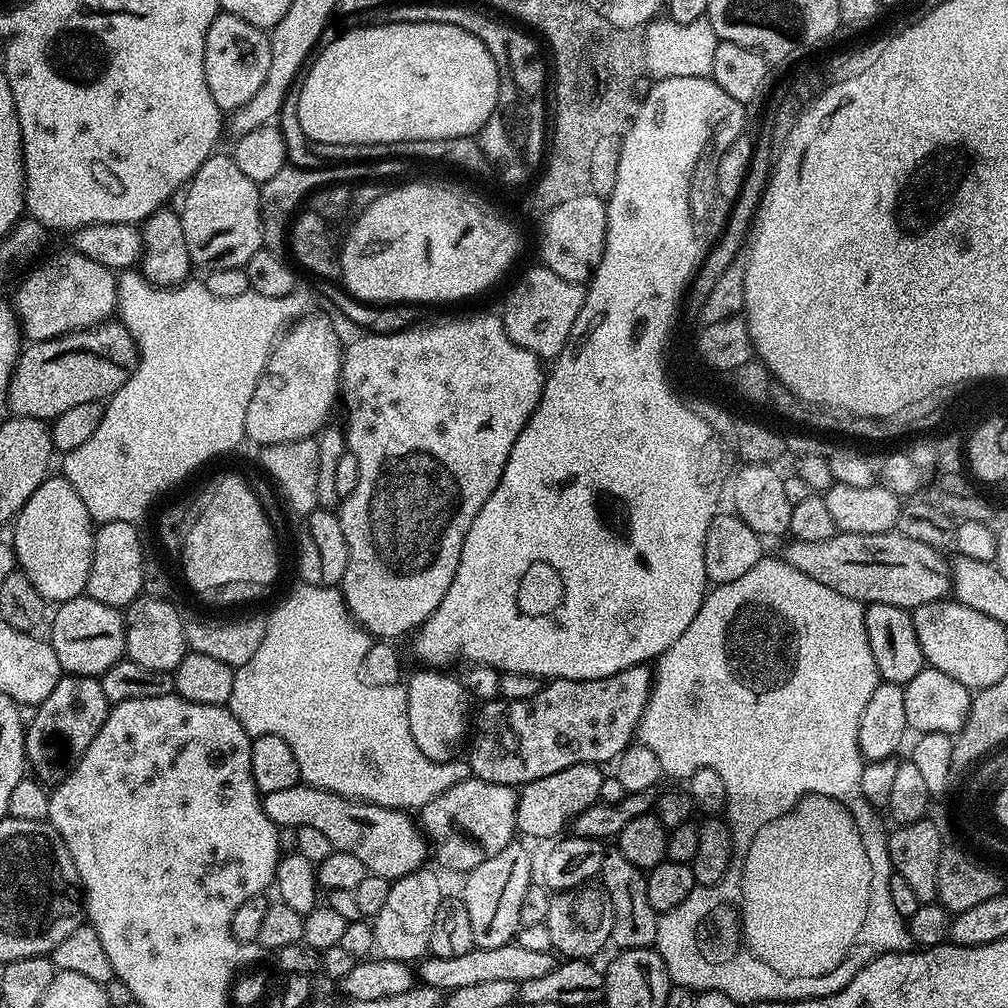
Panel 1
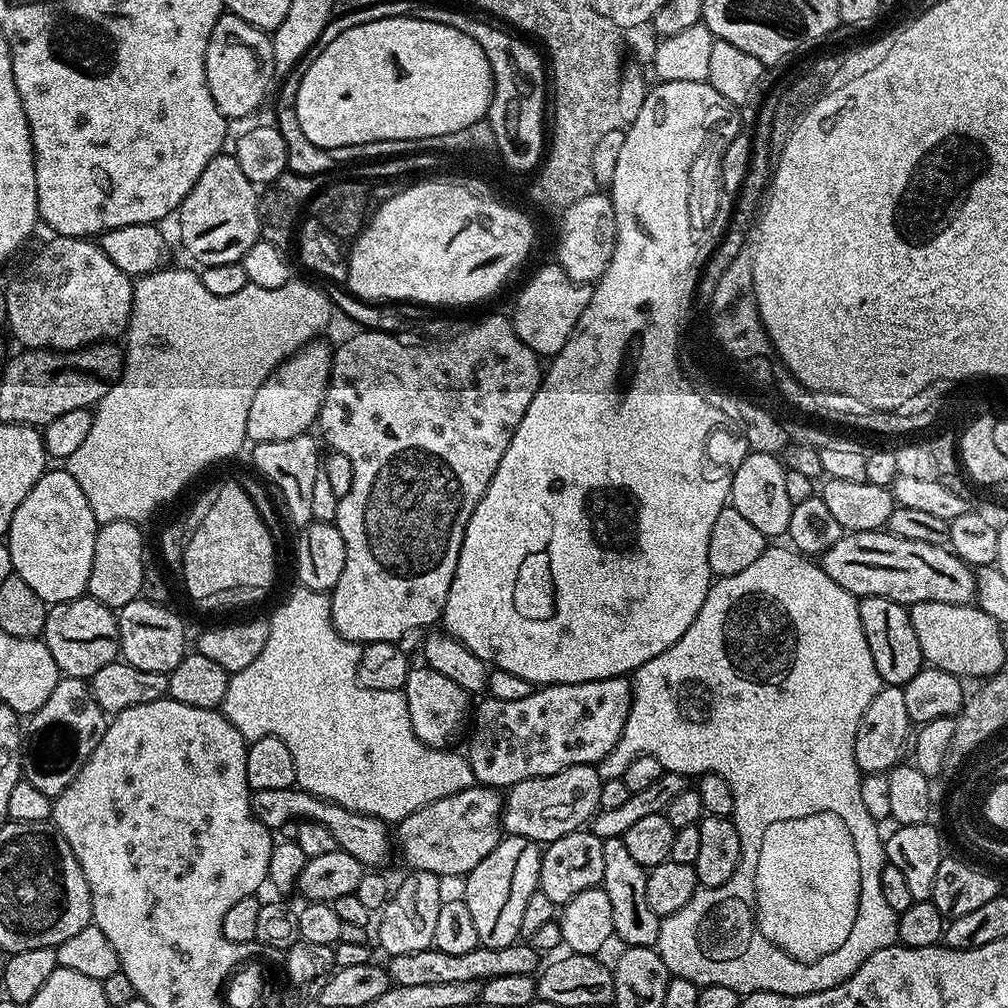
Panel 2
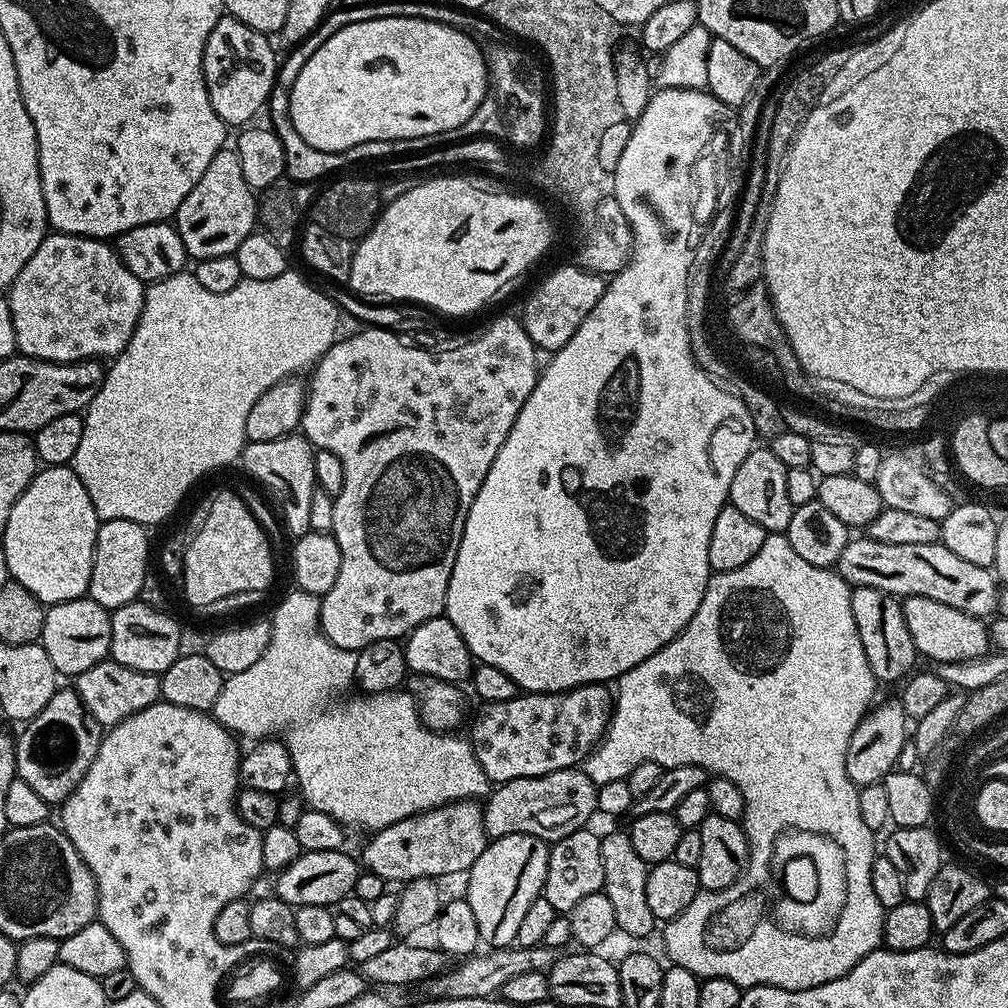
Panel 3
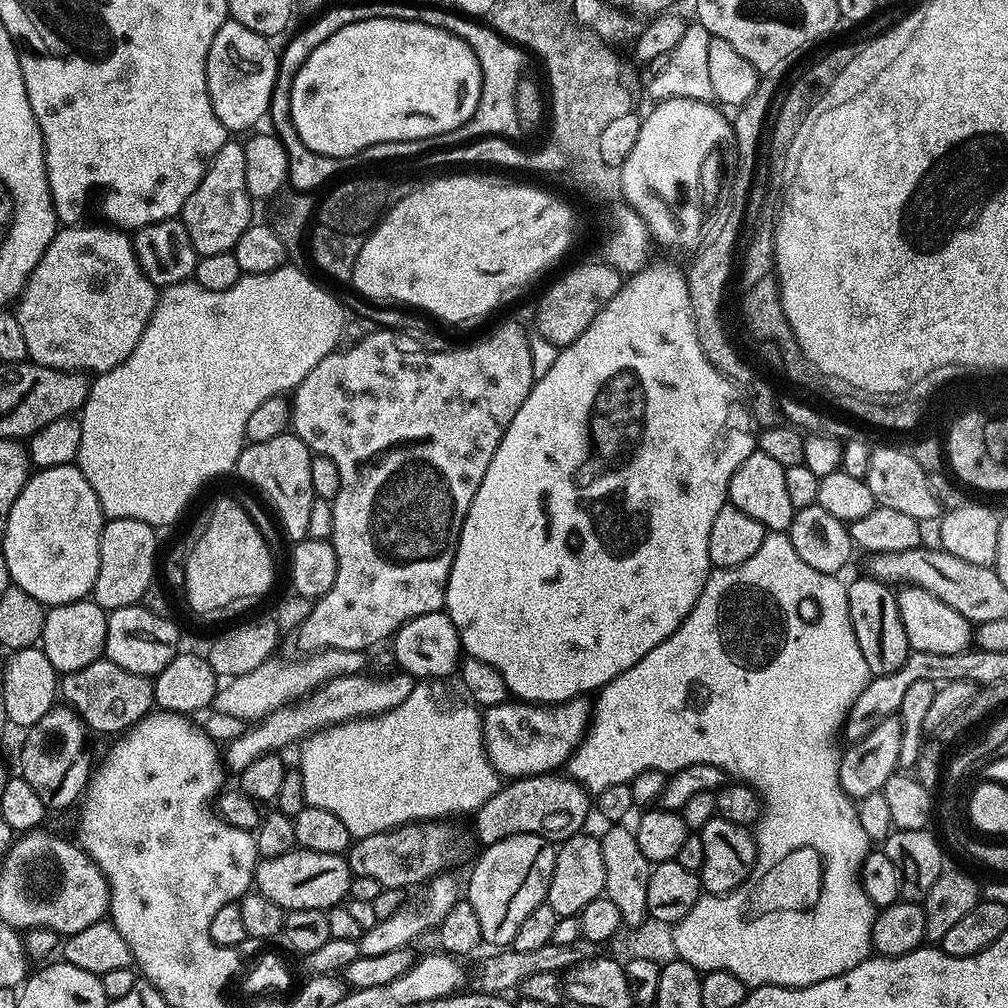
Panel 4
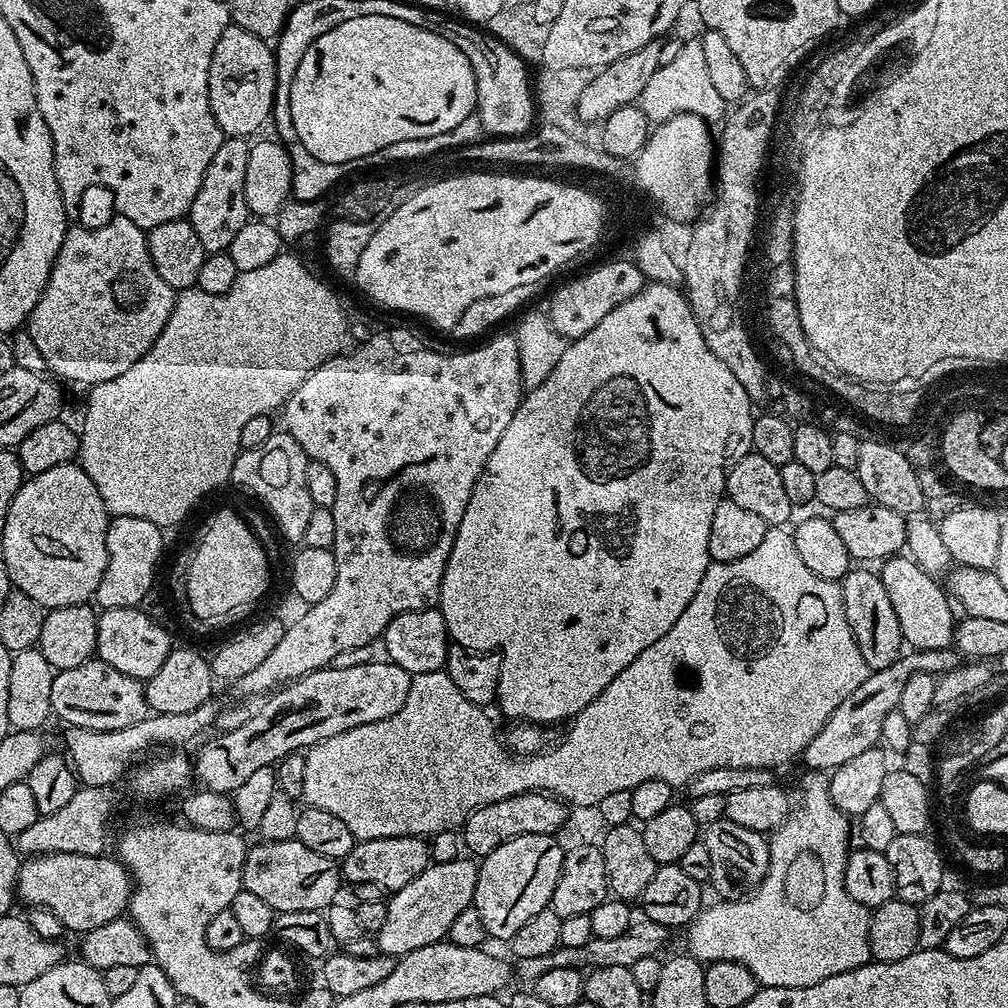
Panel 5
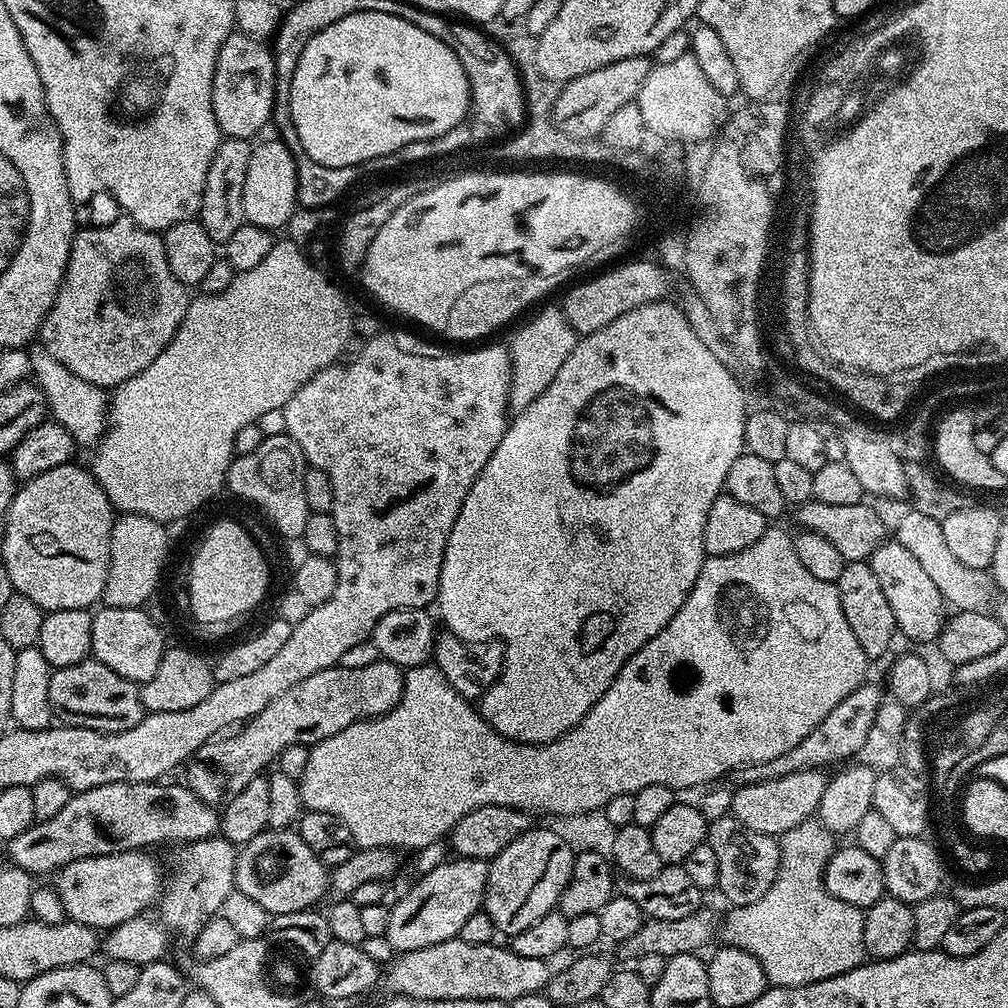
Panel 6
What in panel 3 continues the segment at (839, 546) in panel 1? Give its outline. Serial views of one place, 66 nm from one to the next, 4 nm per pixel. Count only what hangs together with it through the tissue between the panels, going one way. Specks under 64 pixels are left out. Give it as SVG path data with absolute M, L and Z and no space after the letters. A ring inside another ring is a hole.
M849 539L840 555L838 571L849 585L877 588L897 598L934 598L934 602L942 602L942 606L954 606L954 610L962 610L962 614L981 618L991 617L997 611L998 577L992 568L974 566L939 542L926 546L890 546L890 542L863 539Z

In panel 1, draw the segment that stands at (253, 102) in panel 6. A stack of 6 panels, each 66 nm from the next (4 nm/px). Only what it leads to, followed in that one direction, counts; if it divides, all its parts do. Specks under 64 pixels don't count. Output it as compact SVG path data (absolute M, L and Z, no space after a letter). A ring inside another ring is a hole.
M216 15L206 34L204 69L206 86L210 86L210 94L221 113L231 114L246 106L246 102L258 94L262 82L266 82L266 74L270 70L270 46L265 29L242 22L242 18L237 16Z

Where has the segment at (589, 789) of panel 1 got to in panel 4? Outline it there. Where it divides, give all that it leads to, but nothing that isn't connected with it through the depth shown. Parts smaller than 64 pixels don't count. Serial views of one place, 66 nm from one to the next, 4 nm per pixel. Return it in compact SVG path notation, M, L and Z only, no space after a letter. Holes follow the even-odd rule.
M567 774L512 778L494 794L494 798L476 809L476 836L484 846L502 842L502 838L514 834L538 834L553 842L563 842L583 829L580 827L588 820L588 804L590 808L588 789Z

